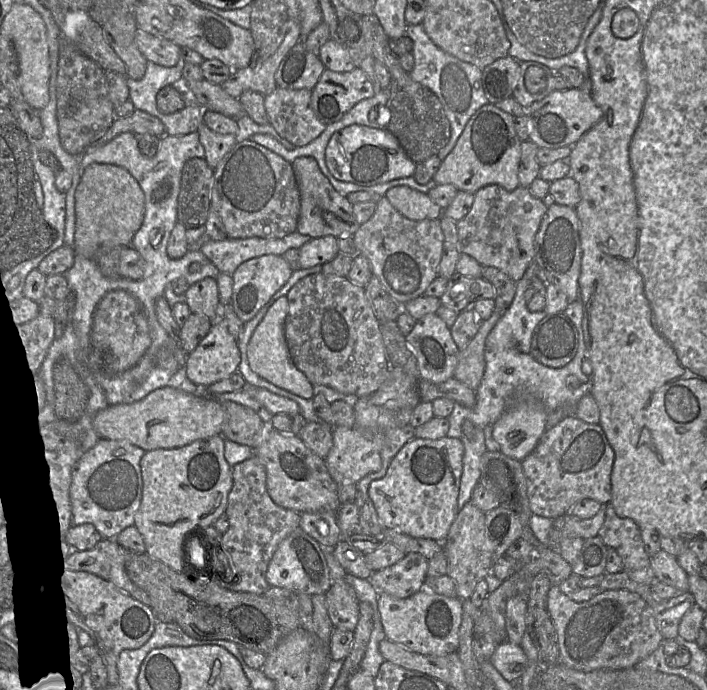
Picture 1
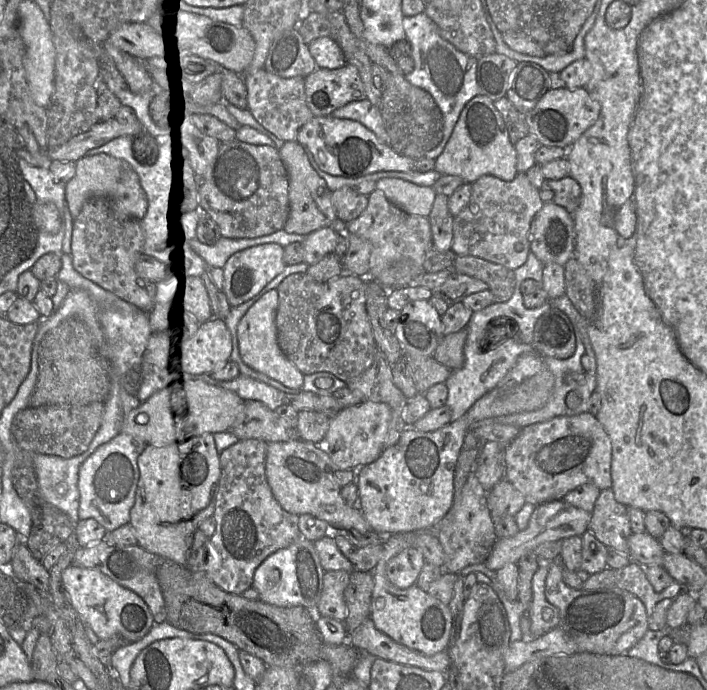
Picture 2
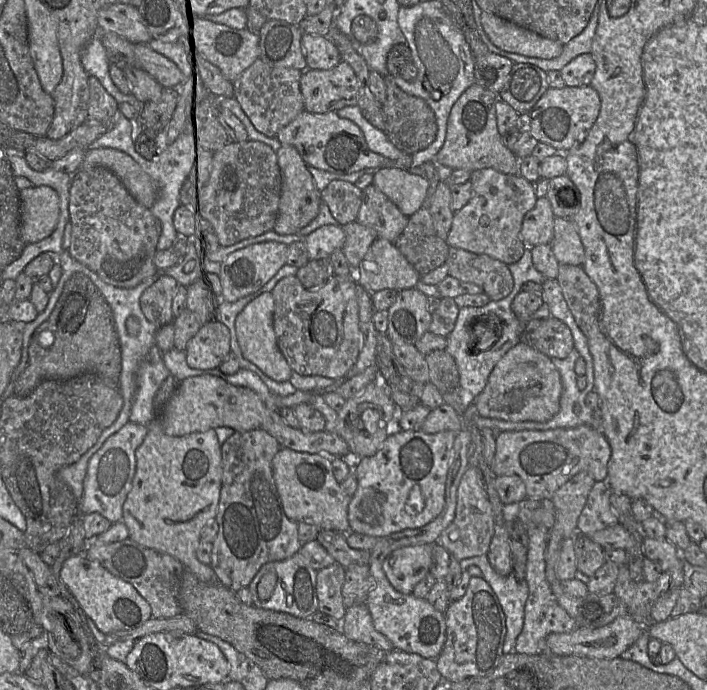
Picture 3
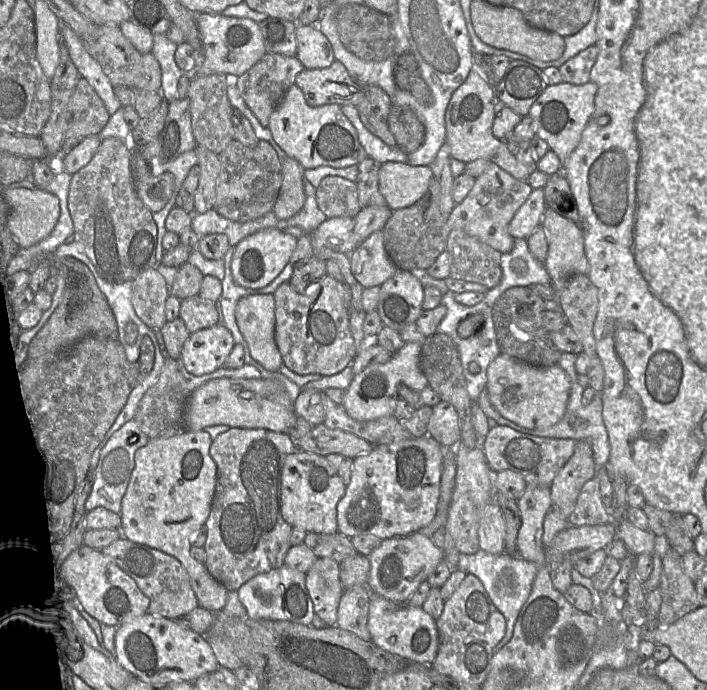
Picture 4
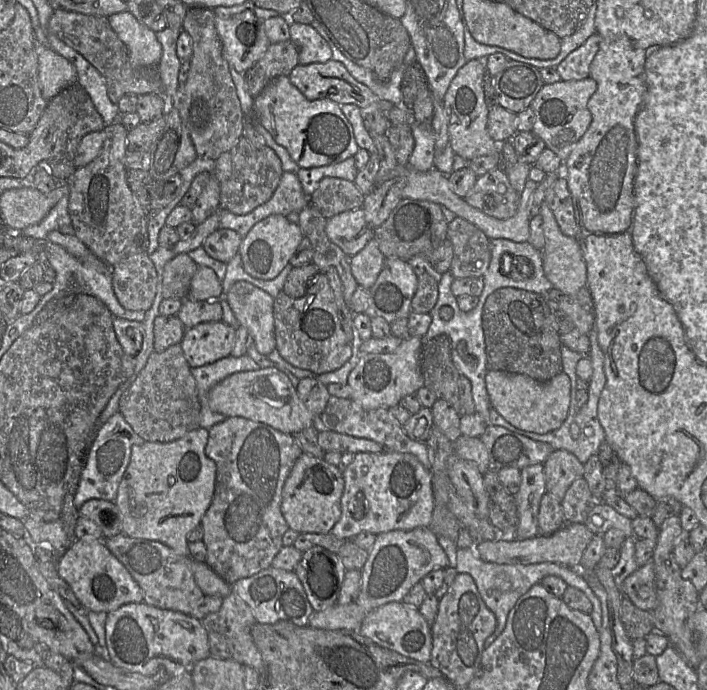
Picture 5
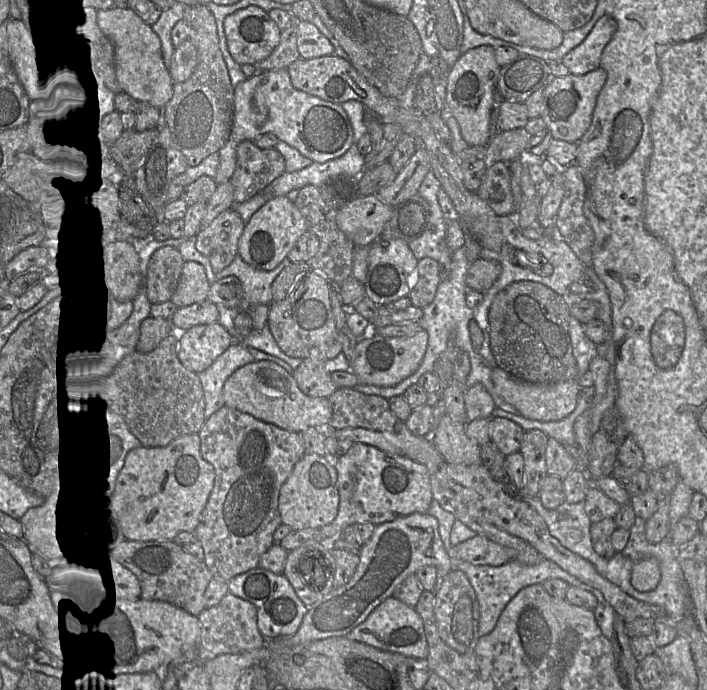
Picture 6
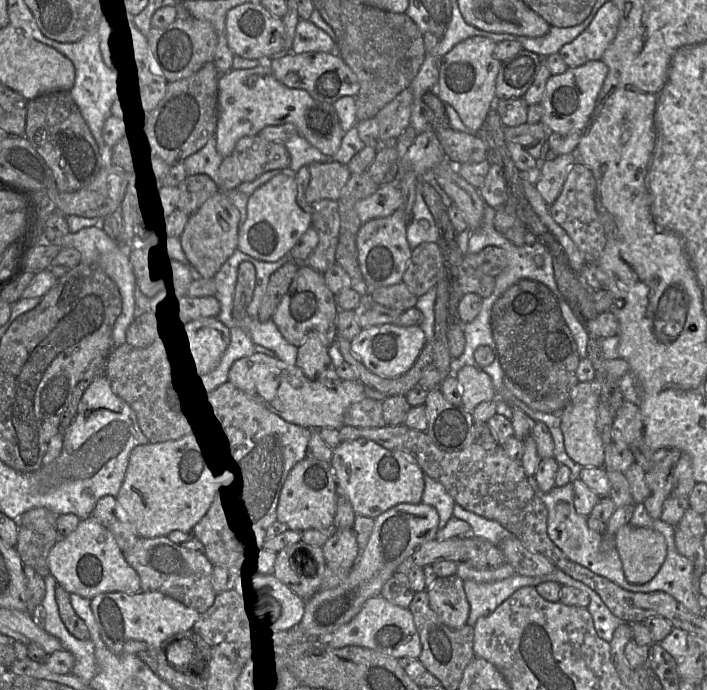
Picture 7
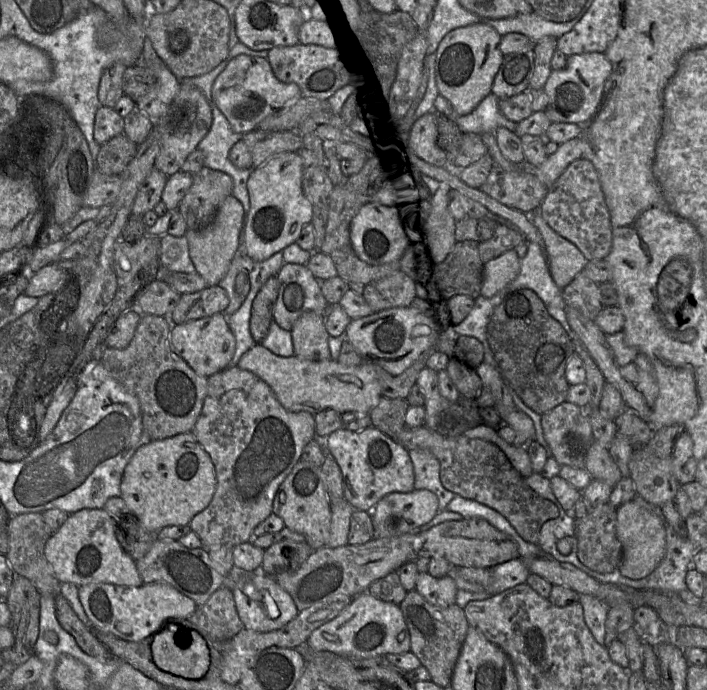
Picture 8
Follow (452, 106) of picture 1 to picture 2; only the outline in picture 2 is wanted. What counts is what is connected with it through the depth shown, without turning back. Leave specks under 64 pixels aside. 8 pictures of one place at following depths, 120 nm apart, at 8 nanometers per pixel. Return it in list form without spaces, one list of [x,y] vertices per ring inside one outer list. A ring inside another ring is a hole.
[[[425,11],[415,16],[404,16],[402,24],[406,40],[411,45],[411,57],[414,60],[414,69],[410,74],[405,75],[405,78],[412,85],[429,92],[442,107],[445,115],[442,140],[424,157],[436,160],[443,152],[463,108],[473,97],[480,94],[476,79],[477,58],[459,51],[445,40],[440,35],[437,25]]]

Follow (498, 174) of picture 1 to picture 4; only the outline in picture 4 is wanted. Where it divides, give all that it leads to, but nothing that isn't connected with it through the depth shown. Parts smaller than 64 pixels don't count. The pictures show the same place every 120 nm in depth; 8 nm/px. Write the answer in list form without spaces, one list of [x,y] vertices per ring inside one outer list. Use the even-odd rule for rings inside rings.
[[[474,67],[465,82],[453,92],[445,112],[446,143],[450,148],[451,158],[466,164],[477,159],[486,159],[511,174],[514,178],[528,182],[530,174],[527,169],[492,133],[496,100],[495,89],[487,83],[480,71]]]

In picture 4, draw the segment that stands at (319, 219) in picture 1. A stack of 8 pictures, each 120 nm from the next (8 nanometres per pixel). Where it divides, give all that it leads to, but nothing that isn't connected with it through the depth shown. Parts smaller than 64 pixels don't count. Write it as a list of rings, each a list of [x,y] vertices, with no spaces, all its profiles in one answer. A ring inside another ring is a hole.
[[[286,156],[282,159],[282,182],[273,208],[277,219],[289,219],[303,208],[305,204],[304,171],[305,168],[295,158]]]

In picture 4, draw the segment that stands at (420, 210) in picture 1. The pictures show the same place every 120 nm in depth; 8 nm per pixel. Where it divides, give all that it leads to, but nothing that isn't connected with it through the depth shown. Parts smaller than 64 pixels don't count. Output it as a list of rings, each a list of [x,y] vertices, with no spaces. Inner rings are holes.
[[[386,162],[379,167],[379,191],[394,211],[411,206],[423,197],[433,177],[430,166]]]

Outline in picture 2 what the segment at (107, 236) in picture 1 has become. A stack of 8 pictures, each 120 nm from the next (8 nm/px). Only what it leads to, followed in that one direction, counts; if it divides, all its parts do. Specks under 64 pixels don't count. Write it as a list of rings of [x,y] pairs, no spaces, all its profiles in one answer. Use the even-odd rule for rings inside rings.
[[[98,154],[85,156],[76,163],[74,177],[66,184],[66,203],[72,219],[75,219],[84,203],[92,197],[106,198],[117,216],[128,216],[141,220],[147,210],[146,195],[140,185],[139,177],[124,160]]]

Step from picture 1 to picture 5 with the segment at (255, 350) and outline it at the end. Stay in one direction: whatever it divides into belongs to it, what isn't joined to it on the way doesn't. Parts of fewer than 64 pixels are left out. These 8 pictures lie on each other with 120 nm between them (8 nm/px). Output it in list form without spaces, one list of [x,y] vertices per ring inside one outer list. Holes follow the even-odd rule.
[[[240,280],[233,283],[225,295],[222,290],[221,300],[226,300],[237,324],[247,328],[253,338],[256,350],[261,355],[268,356],[270,352],[276,349],[273,317],[274,298],[271,295],[247,281]]]

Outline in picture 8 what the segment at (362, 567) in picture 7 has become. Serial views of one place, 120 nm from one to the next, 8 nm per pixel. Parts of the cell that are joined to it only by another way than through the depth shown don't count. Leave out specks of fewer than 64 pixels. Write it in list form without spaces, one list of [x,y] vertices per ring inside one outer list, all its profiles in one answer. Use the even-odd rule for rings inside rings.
[[[414,489],[408,493],[389,493],[369,511],[374,538],[419,533],[419,528],[429,523],[437,512],[438,499],[429,490]]]

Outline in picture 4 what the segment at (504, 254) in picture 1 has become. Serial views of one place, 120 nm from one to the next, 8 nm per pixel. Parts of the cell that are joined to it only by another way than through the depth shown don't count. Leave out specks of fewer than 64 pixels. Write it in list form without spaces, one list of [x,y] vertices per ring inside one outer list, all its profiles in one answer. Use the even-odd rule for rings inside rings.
[[[490,163],[484,173],[476,178],[474,187],[466,198],[455,204],[448,218],[449,229],[462,229],[500,253],[509,253],[515,240],[508,231],[509,223],[532,190],[527,181],[518,180],[496,164]]]

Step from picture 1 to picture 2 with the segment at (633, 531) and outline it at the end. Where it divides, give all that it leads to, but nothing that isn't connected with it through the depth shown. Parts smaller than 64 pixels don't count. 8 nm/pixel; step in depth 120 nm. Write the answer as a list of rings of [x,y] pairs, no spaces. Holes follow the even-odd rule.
[[[601,490],[591,512],[587,531],[607,549],[630,558],[628,538],[632,534],[628,507],[615,500],[613,491]]]

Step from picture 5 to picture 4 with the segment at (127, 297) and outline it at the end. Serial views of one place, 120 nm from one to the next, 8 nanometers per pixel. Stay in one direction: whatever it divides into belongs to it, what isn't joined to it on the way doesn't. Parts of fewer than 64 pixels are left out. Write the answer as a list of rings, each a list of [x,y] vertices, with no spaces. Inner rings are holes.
[[[149,268],[133,280],[132,304],[139,317],[152,329],[160,329],[167,322],[165,306],[170,293],[170,285],[156,268]]]

